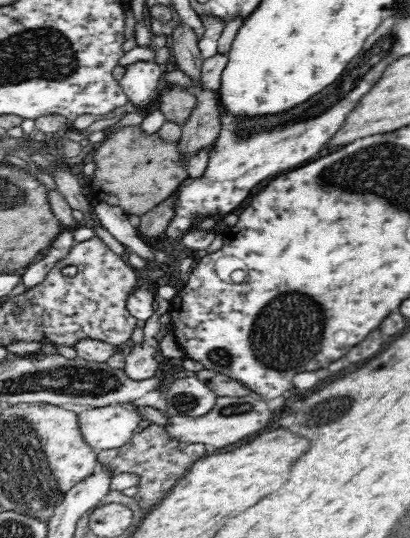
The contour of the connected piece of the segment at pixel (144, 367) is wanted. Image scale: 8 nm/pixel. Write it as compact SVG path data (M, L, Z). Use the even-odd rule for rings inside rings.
M157 293L155 299L158 301L159 308L145 321L144 341L141 344L133 344L131 353L125 357L125 376L133 381L150 379L158 370L155 354L160 351L161 342L156 340L156 334L163 324L163 314L169 312L171 302Z

